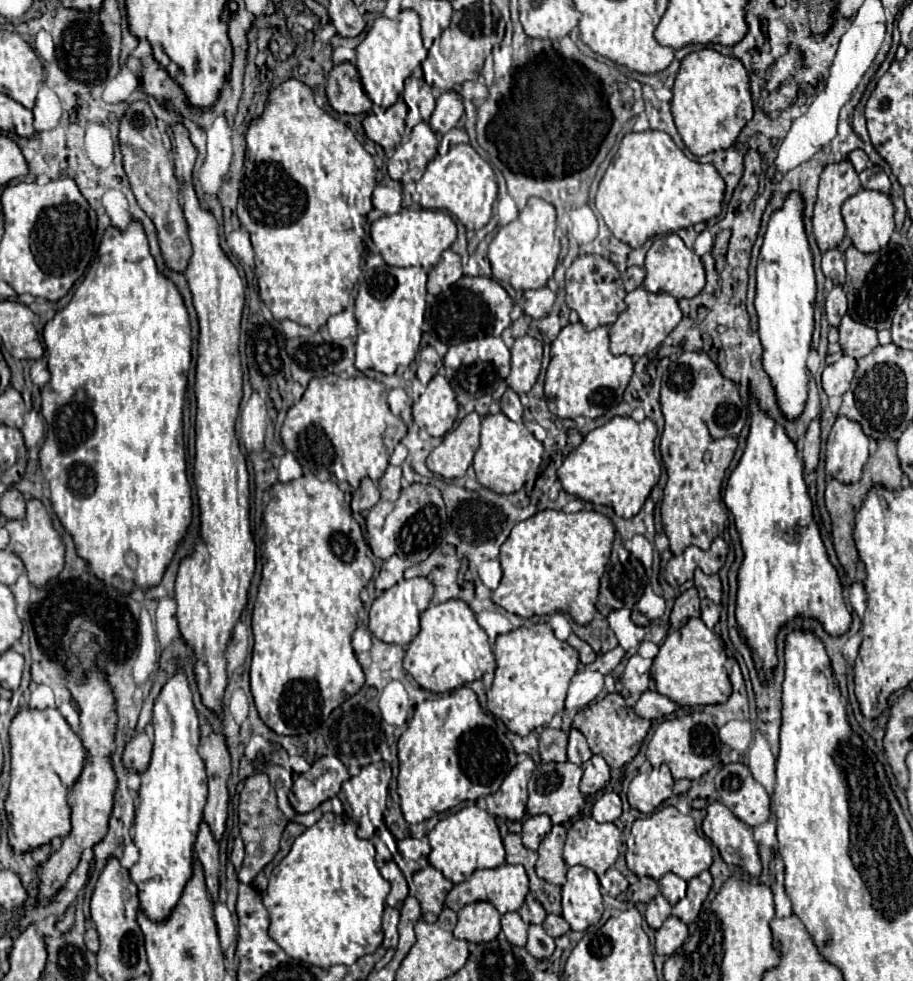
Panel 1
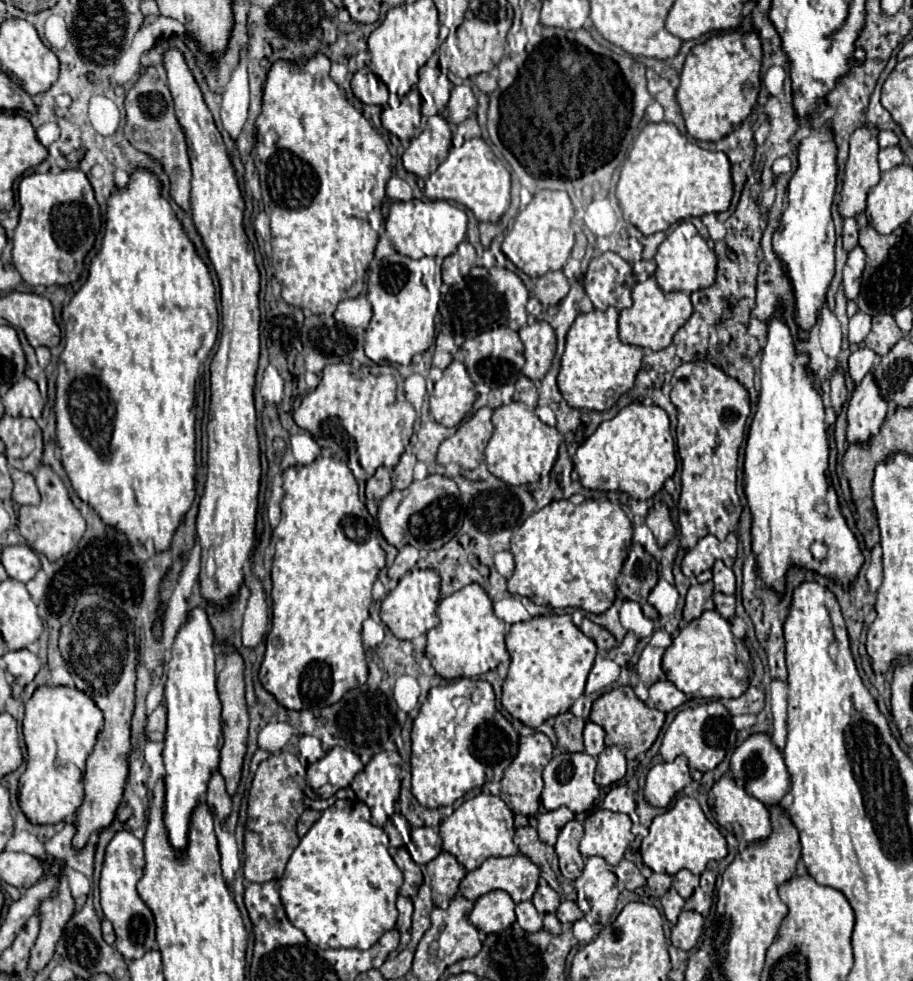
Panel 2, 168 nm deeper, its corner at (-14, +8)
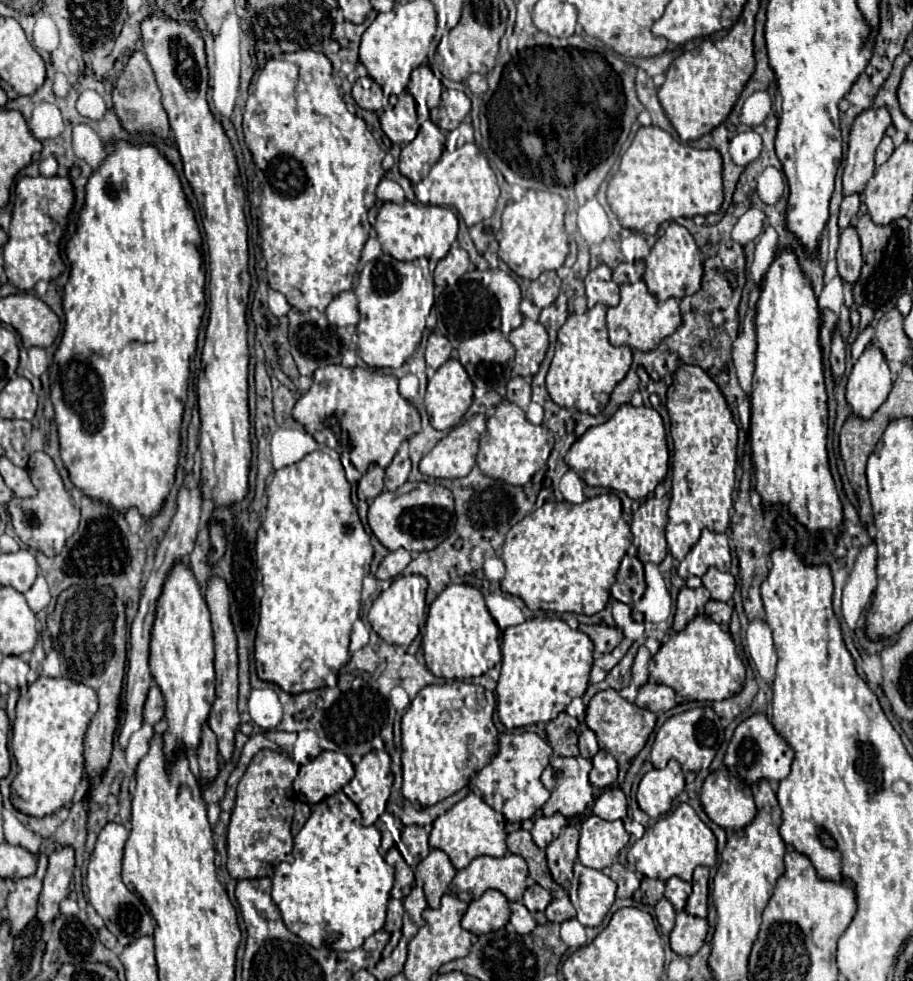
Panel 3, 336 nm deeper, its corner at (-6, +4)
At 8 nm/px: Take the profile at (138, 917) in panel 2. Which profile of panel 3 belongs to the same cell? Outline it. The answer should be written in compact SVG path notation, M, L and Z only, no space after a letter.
M116 822L106 824L102 832L98 834L98 840L88 864L88 902L104 918L106 928L116 936L120 946L134 944L136 940L140 940L140 936L152 936L152 930L154 930L152 918L144 902L124 886L120 876L126 840L128 840L128 830L122 824L116 824Z

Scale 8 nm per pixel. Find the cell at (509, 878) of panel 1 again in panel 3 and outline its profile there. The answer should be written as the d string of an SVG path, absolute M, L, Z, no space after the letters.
M512 852L504 854L502 858L492 858L492 856L478 856L470 862L468 868L464 870L458 870L450 888L448 888L448 894L464 900L464 902L472 902L476 898L480 898L486 890L500 890L510 902L516 902L516 900L522 900L524 896L524 890L526 890L526 876L528 876L528 870L526 870L526 862L522 856L516 856Z

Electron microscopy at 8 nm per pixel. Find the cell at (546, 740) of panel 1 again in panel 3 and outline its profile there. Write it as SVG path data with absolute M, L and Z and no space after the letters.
M562 712L558 718L546 724L546 734L555 756L572 757L578 754L580 724L576 718Z

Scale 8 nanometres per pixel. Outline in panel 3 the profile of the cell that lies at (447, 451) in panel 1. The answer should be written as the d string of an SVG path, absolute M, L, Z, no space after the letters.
M474 414L470 420L454 426L448 436L444 436L422 460L420 460L420 472L432 478L462 478L466 476L472 466L476 464L476 452L478 452L478 440L480 434L486 430L486 416Z

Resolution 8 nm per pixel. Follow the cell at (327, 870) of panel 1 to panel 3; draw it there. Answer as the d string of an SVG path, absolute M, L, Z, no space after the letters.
M342 790L316 804L316 810L308 818L308 822L294 836L294 860L278 864L272 878L272 900L280 908L286 928L314 948L328 948L328 936L336 934L338 940L330 946L336 952L356 950L360 948L360 944L364 944L366 938L382 930L386 922L386 904L390 900L390 890L394 882L394 868L384 862L378 848L378 828L362 824L362 816L356 804Z

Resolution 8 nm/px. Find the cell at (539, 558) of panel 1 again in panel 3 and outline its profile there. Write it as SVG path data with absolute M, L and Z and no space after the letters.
M602 494L582 504L570 502L546 502L536 512L524 516L522 522L510 528L502 560L506 564L506 576L502 580L502 592L518 596L530 610L552 610L552 612L574 612L592 616L604 610L610 598L610 586L616 580L616 572L622 556L632 544L630 526L622 520L622 504L614 494Z

